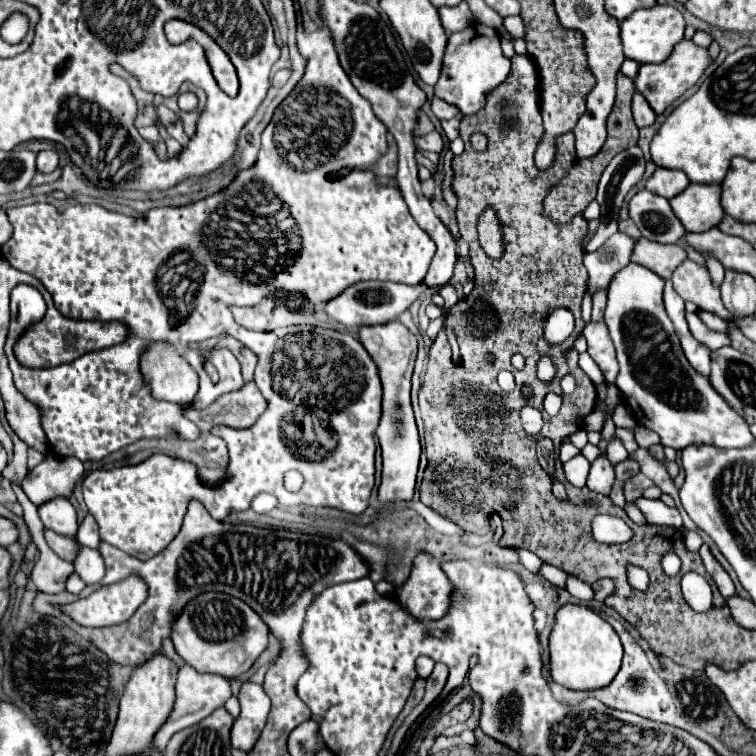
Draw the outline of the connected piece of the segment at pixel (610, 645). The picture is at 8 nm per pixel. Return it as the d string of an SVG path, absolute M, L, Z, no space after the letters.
M564 604L556 612L556 626L550 634L552 680L570 690L596 690L608 686L620 670L622 644L614 628L596 612L578 604Z

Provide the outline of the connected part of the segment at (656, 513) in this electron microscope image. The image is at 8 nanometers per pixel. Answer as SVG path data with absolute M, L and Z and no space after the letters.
M638 498L633 501L634 504L646 516L646 520L650 524L656 526L670 526L676 530L682 528L682 518L677 508L668 508L662 500L646 500L646 498Z

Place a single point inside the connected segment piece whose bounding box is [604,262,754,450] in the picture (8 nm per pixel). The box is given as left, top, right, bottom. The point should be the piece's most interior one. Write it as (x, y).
(666, 394)

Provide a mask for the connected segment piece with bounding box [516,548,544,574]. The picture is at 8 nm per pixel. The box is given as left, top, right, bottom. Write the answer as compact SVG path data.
M516 548L516 554L518 554L518 560L524 568L528 568L530 572L538 572L538 568L544 564L536 554L532 554L530 550L524 550L524 548Z

